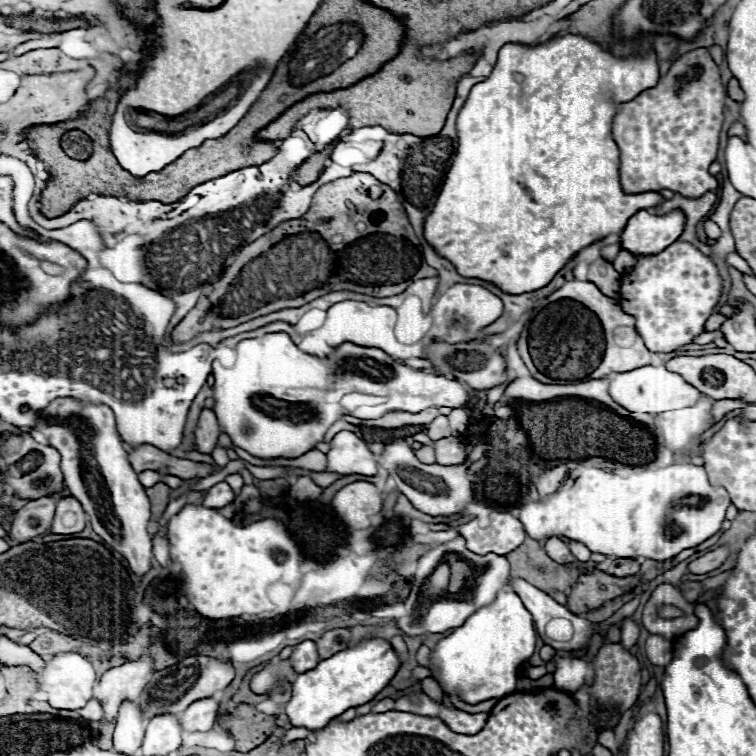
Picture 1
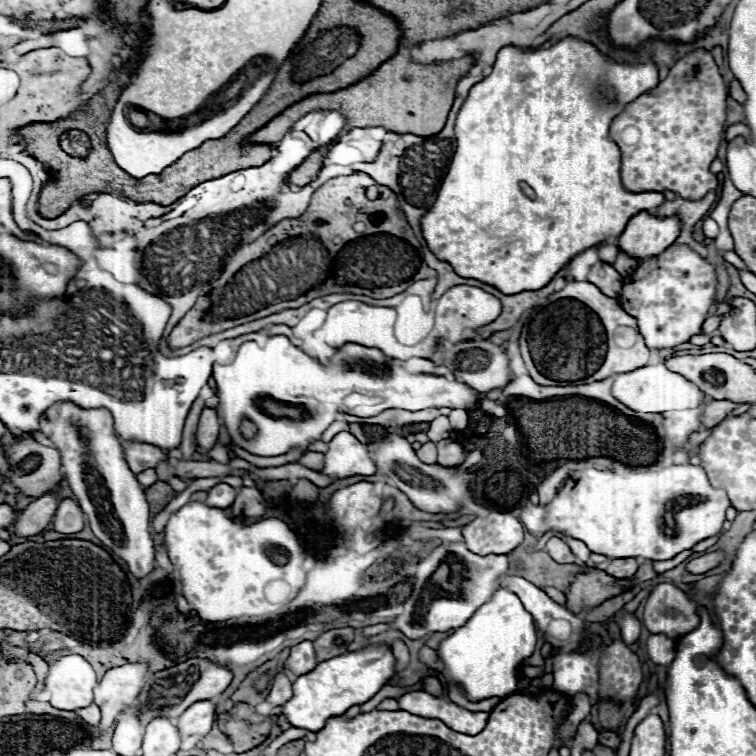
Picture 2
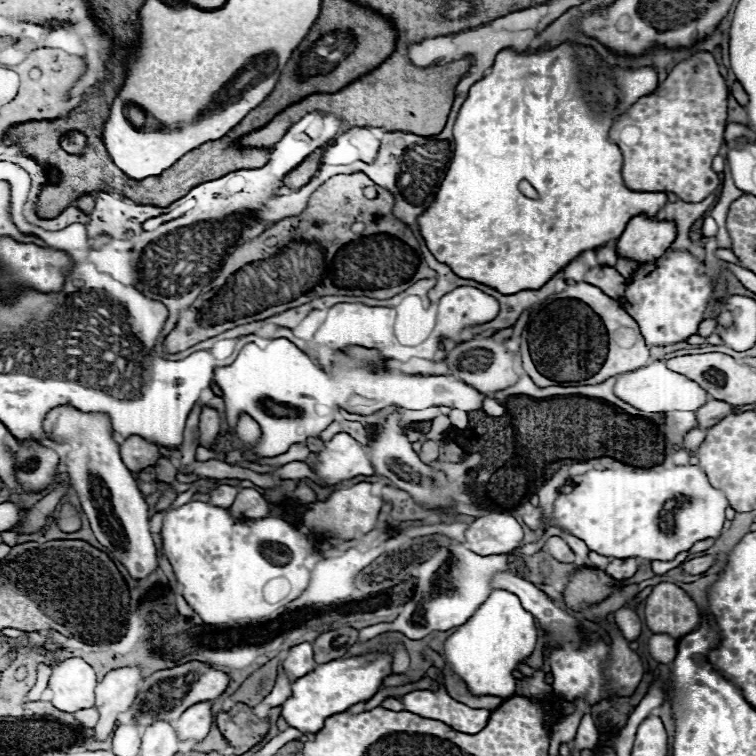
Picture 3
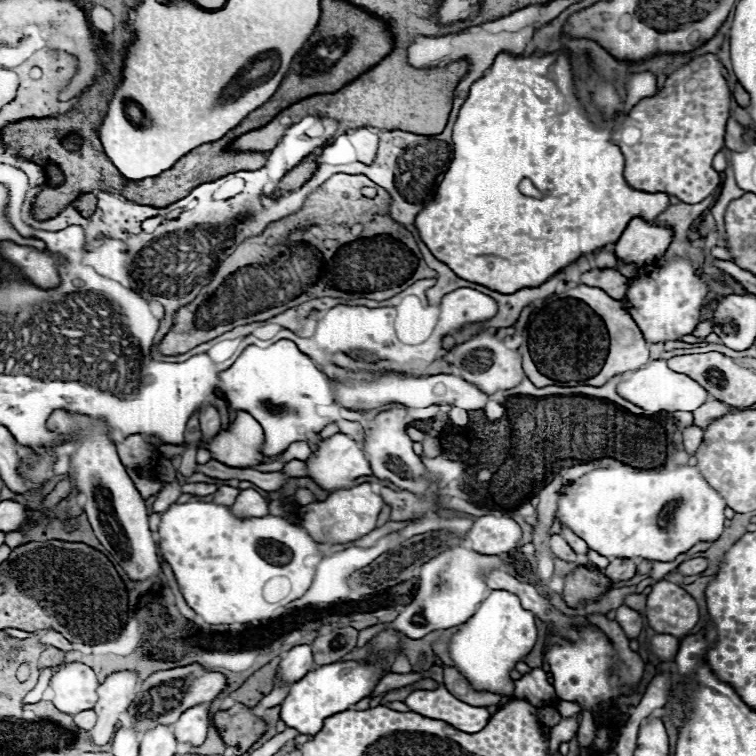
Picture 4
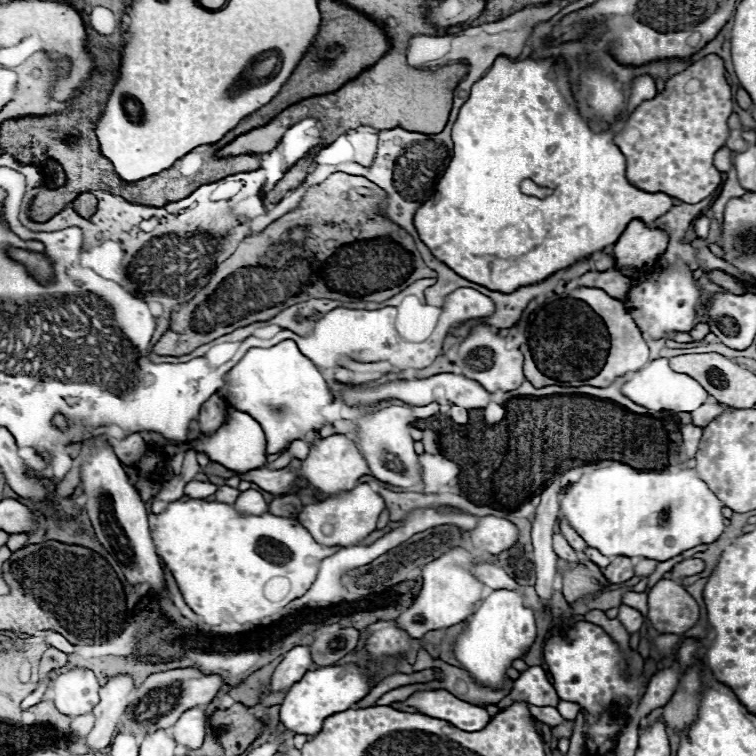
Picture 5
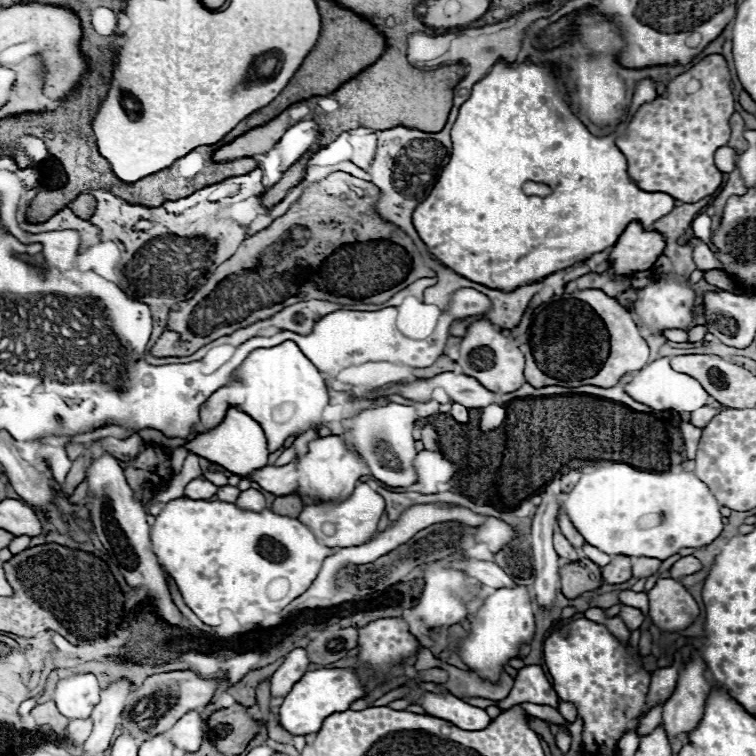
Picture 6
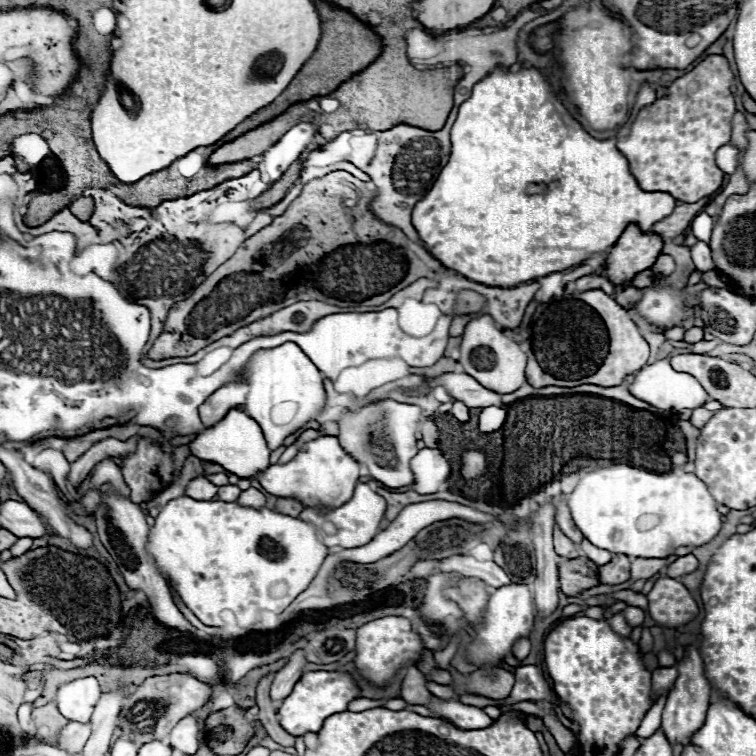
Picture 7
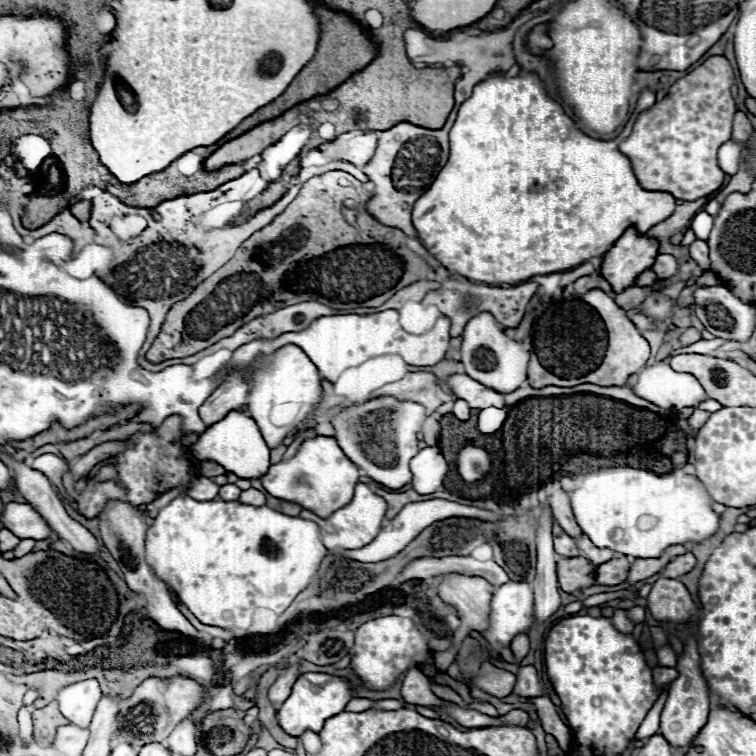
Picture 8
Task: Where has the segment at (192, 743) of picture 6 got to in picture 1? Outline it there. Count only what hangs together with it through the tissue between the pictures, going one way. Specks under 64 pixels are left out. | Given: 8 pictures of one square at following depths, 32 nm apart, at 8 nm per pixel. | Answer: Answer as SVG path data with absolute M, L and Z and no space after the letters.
M202 698L190 704L180 716L178 722L186 732L208 732L218 718L218 700Z

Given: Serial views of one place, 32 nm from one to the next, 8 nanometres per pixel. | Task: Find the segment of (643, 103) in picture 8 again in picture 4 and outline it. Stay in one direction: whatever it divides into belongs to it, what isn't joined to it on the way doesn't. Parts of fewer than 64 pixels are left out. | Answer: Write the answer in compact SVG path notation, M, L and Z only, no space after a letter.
M650 72L630 74L626 80L626 106L638 104L642 98L650 98L656 94L656 76Z

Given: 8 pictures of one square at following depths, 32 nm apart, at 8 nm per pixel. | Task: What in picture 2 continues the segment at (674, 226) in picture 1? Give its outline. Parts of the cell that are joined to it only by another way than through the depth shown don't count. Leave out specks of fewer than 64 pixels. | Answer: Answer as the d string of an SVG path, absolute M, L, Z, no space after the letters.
M640 212L630 218L628 226L618 238L620 252L638 258L648 260L652 256L662 254L668 246L676 242L680 234L680 220L676 216L672 218L656 218L648 212Z

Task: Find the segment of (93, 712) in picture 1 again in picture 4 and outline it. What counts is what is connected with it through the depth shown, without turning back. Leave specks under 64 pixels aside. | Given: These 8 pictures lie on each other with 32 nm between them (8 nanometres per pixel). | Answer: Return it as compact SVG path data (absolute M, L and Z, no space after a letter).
M86 710L86 712L80 712L80 714L74 716L74 726L78 726L80 732L92 730L94 724L96 724L96 714L94 714L94 710Z

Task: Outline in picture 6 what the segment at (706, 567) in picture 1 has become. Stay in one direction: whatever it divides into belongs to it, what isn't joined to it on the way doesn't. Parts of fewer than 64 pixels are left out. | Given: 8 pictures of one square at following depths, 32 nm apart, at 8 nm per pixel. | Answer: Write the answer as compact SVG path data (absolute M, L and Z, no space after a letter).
M686 556L686 558L680 558L676 564L672 564L668 574L670 574L670 578L680 578L680 576L688 576L688 574L698 572L700 568L702 568L702 564L698 558Z

